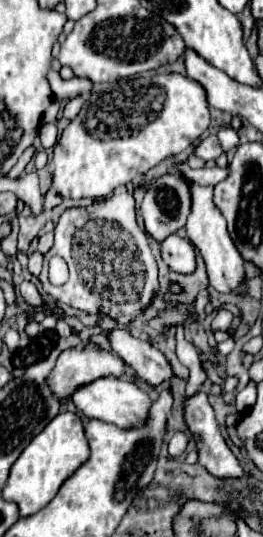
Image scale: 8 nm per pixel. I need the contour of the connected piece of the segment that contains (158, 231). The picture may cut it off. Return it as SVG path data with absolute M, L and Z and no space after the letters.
M180 175L156 177L144 193L140 213L146 231L160 243L186 225L190 213L188 183Z

